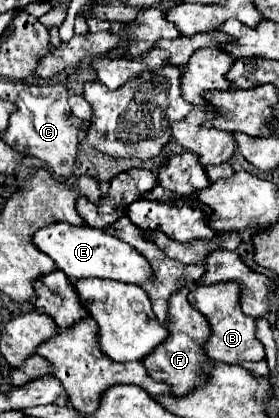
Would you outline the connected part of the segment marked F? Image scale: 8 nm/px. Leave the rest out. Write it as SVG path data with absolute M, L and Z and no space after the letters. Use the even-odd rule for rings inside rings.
M180 288L176 294L172 294L172 298L168 298L166 330L168 330L166 342L156 346L156 350L152 350L152 354L148 354L148 358L144 358L142 364L148 370L150 378L170 386L172 396L184 396L190 390L194 390L200 382L204 382L204 374L200 372L200 362L208 360L208 356L202 350L202 344L210 336L206 318L200 312L196 312L186 300L186 288Z

